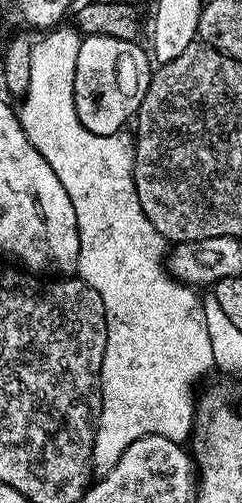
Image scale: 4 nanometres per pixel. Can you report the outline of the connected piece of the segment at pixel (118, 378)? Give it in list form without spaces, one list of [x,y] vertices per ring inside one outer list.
[[[57,27],[46,32],[42,36],[45,38],[42,41],[40,38],[34,44],[31,55],[31,83],[20,102],[22,105],[21,109],[19,105],[19,116],[27,139],[35,147],[35,151],[39,151],[39,155],[43,155],[43,159],[47,159],[47,163],[51,163],[51,171],[55,171],[55,175],[59,175],[59,183],[63,183],[63,191],[67,191],[67,195],[71,199],[71,207],[75,207],[75,219],[79,231],[79,259],[77,260],[76,276],[82,281],[86,281],[97,292],[99,299],[103,299],[105,318],[107,319],[107,347],[101,368],[101,414],[97,416],[97,434],[93,444],[91,469],[94,474],[104,475],[113,470],[115,463],[119,463],[123,451],[127,451],[127,447],[131,447],[131,443],[135,443],[135,439],[143,439],[147,435],[159,435],[178,443],[185,443],[190,440],[195,420],[193,388],[196,387],[197,380],[208,369],[214,368],[214,361],[211,340],[207,333],[207,320],[204,307],[201,306],[198,290],[192,285],[185,285],[182,281],[178,281],[169,272],[167,268],[167,242],[165,238],[159,235],[159,231],[155,231],[155,227],[151,227],[151,219],[147,219],[147,215],[139,203],[139,195],[135,191],[135,183],[133,182],[134,138],[130,134],[128,137],[128,132],[125,131],[111,135],[95,135],[91,131],[87,131],[87,127],[83,127],[83,123],[79,123],[79,115],[75,109],[75,59],[79,59],[82,34],[73,27],[70,29],[63,28]]]

